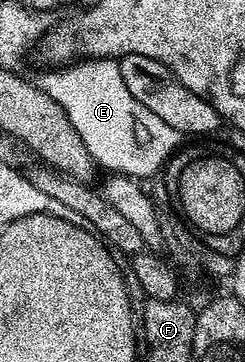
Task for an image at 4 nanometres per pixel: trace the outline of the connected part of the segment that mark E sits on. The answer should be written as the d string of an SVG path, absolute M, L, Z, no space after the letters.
M81 59L68 67L58 69L61 69L58 73L49 73L40 79L39 86L51 99L55 99L55 103L63 107L71 127L75 127L79 139L83 139L87 151L100 168L102 165L105 169L113 169L109 171L114 174L134 179L153 177L157 172L158 176L166 168L167 162L179 148L177 142L179 134L175 131L175 127L167 127L167 123L159 119L159 115L147 111L147 107L143 107L143 103L139 103L139 99L135 99L135 95L127 91L127 83L123 83L121 66L116 60Z

